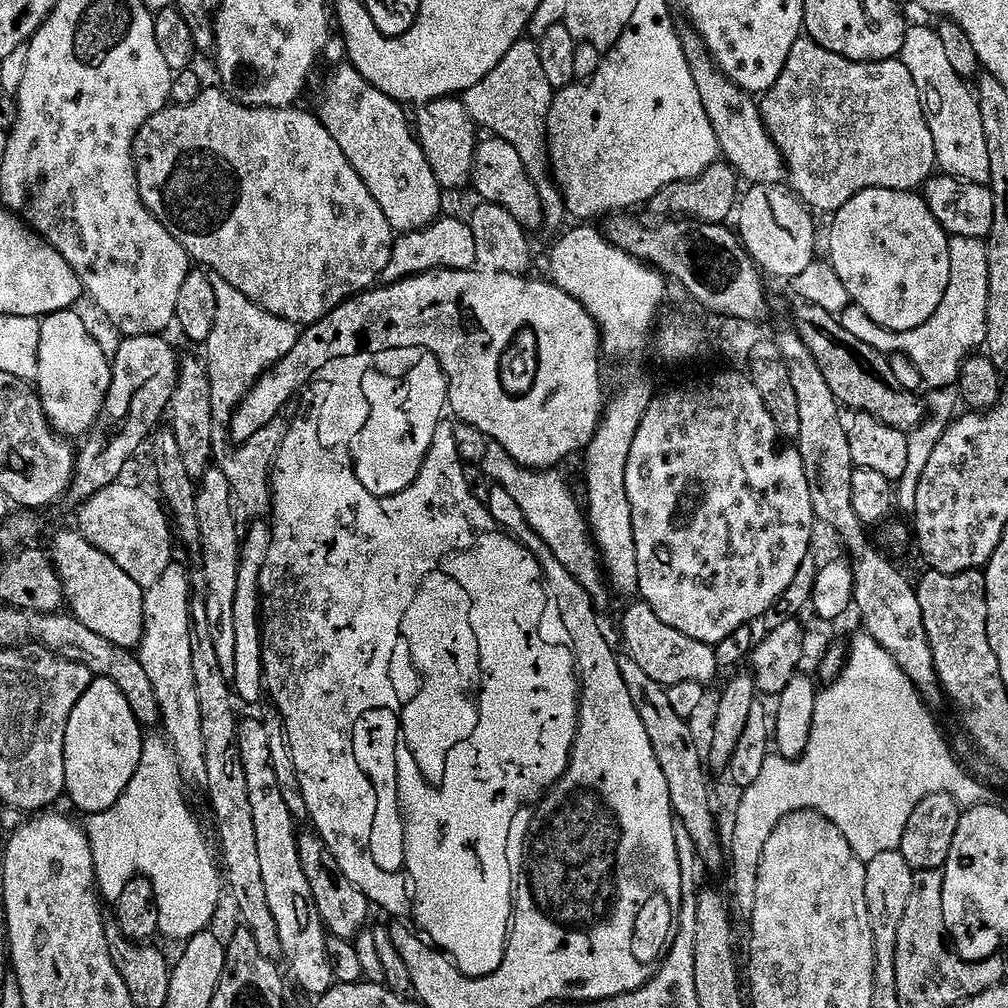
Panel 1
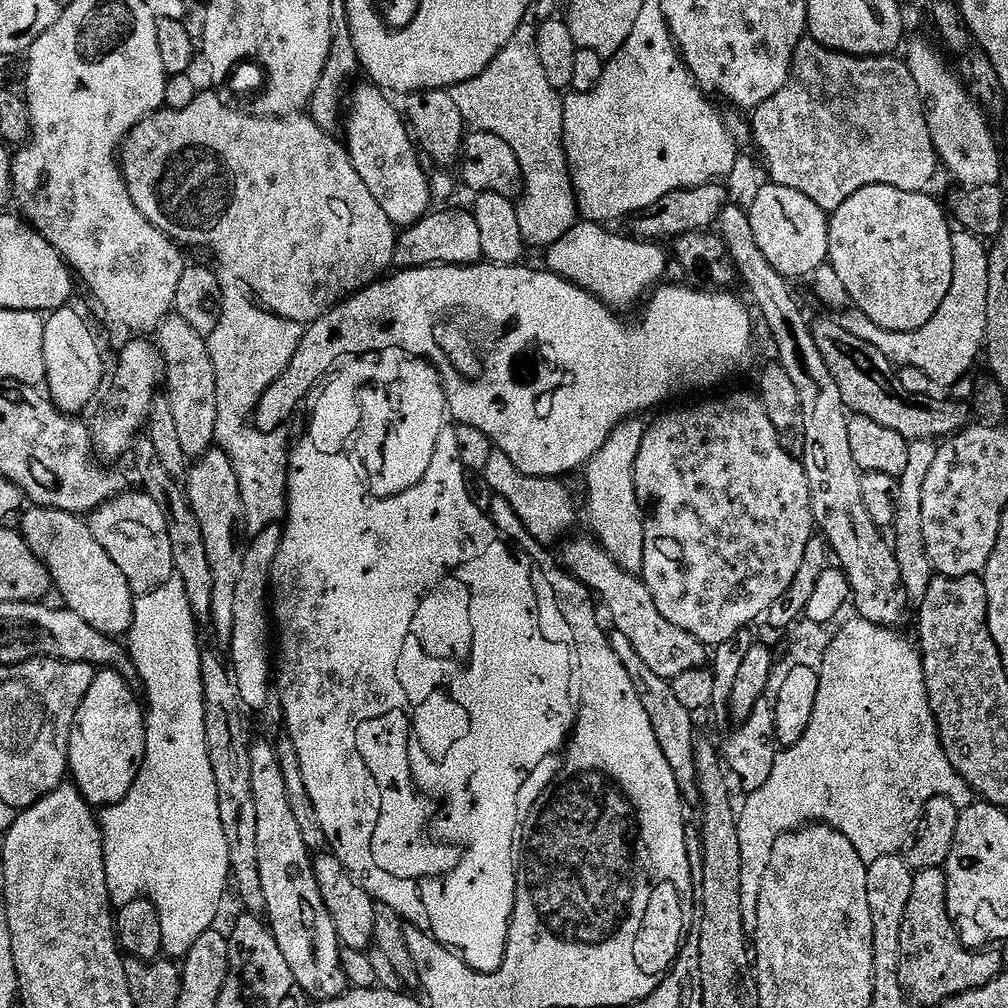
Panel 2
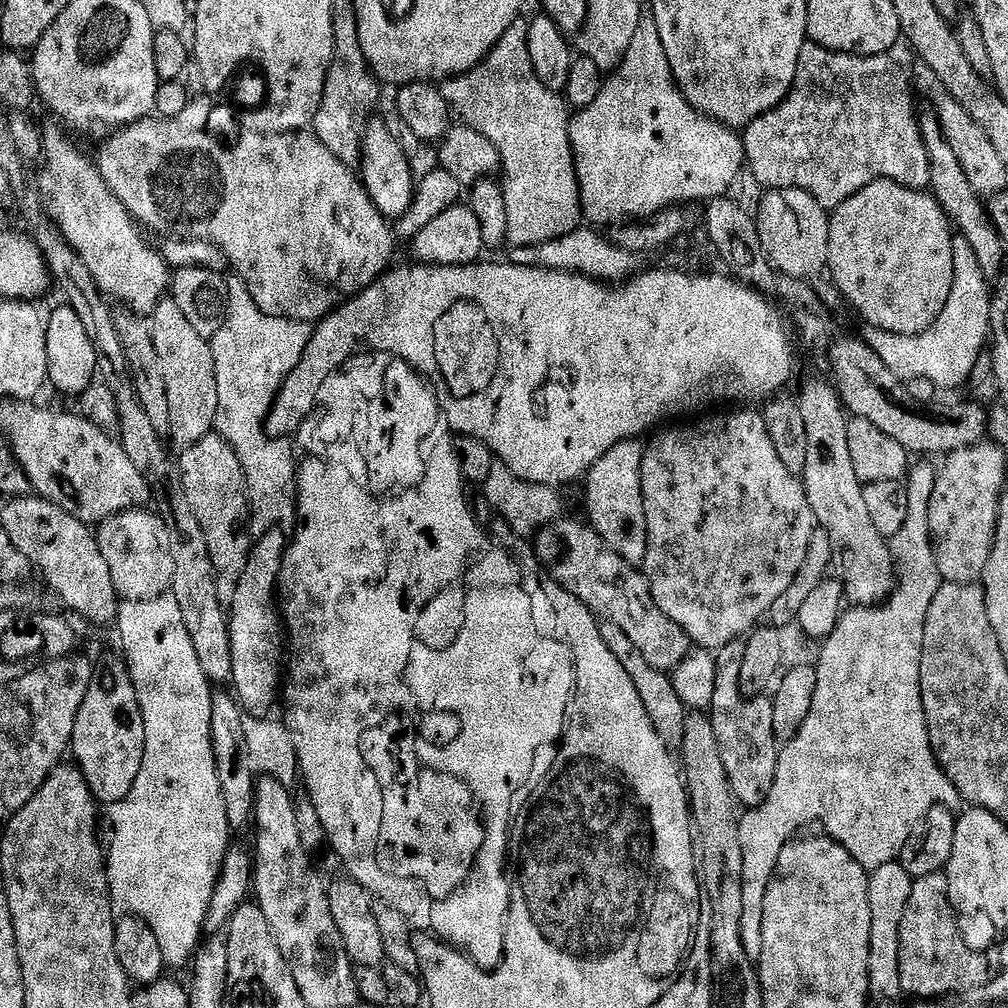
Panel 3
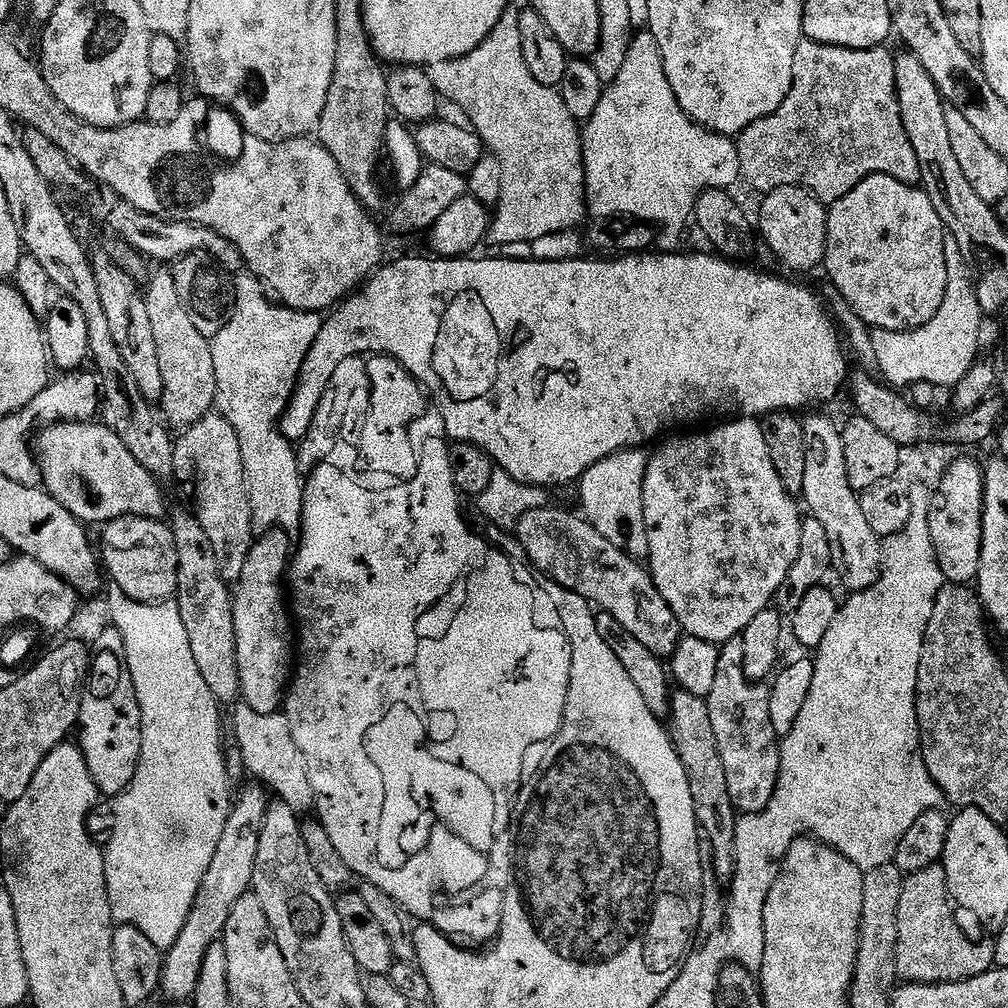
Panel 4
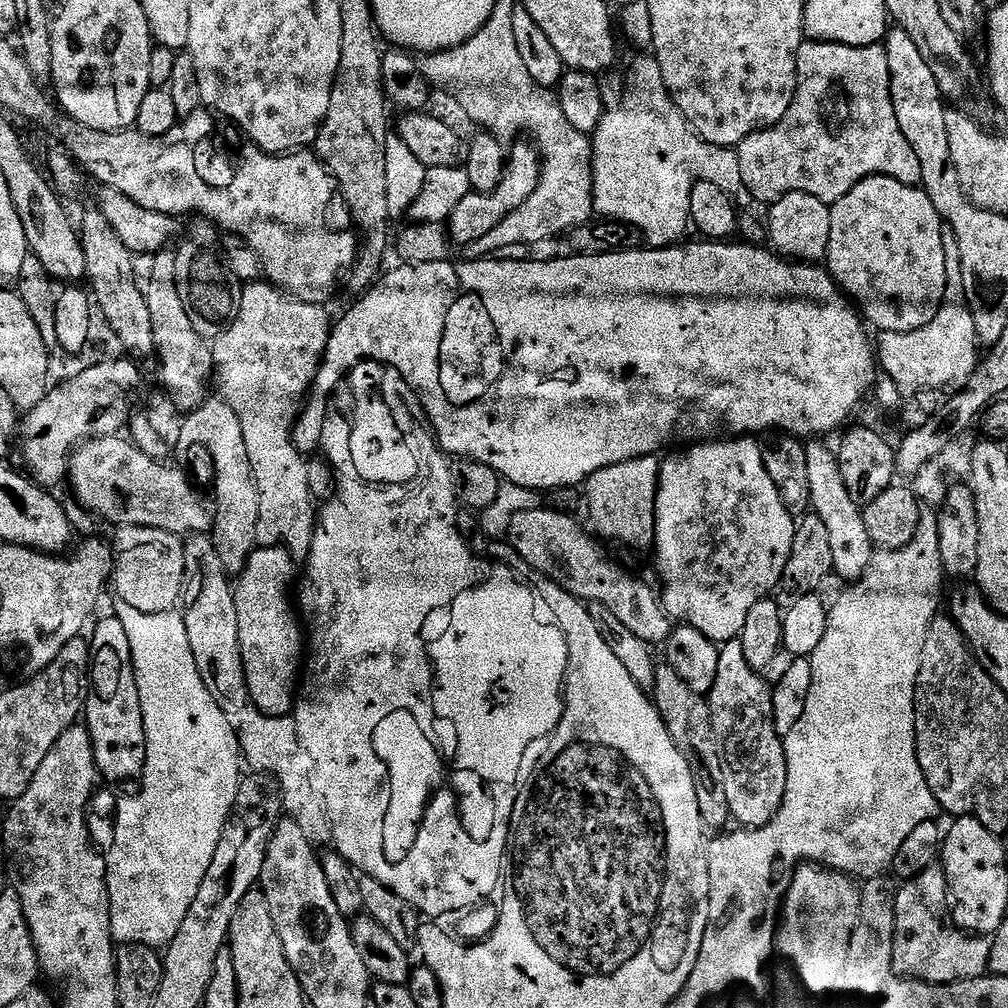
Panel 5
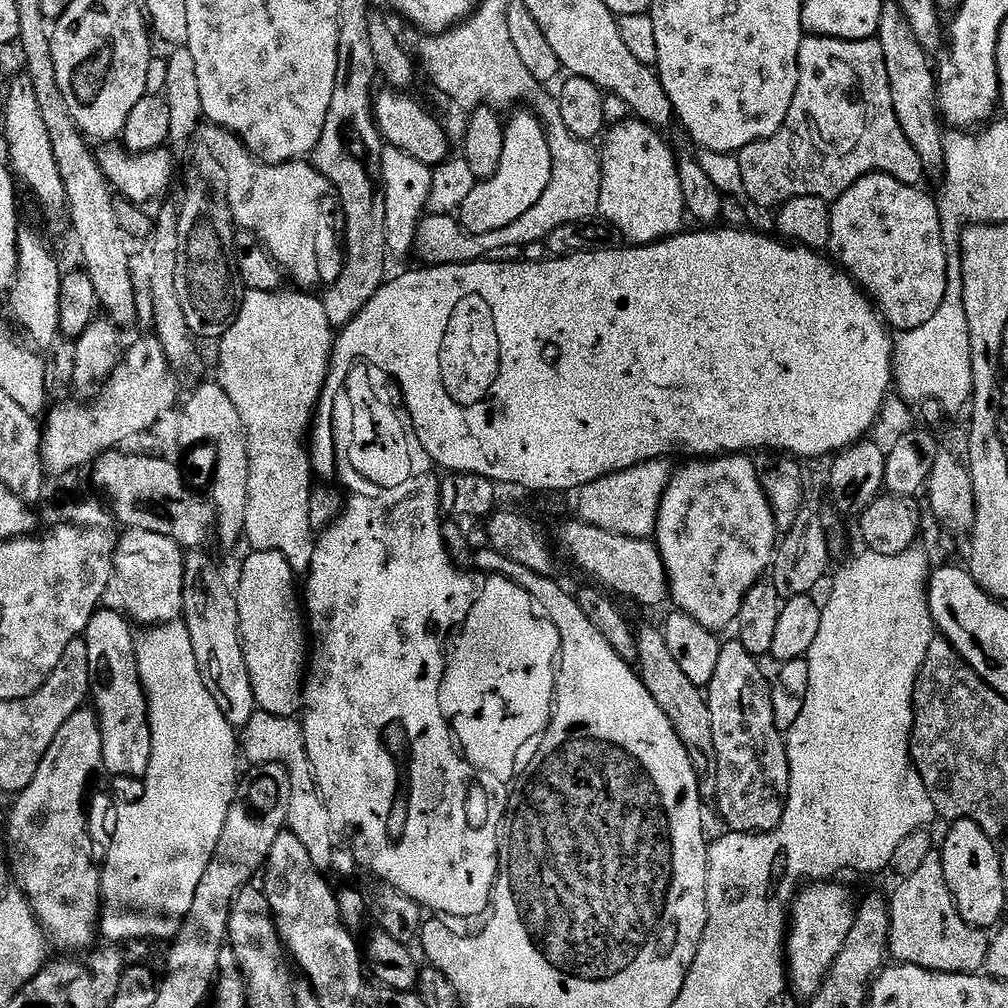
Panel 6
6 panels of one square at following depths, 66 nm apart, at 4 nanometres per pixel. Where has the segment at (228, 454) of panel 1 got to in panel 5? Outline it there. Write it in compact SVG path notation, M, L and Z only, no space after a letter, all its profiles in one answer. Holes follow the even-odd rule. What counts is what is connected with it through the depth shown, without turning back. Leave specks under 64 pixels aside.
M248 282L243 285L244 293L240 299L240 312L236 316L236 320L231 324L221 336L215 337L212 344L212 362L214 365L214 380L220 384L219 395L230 406L230 410L234 410L238 414L238 422L242 422L242 434L246 438L246 454L250 454L250 466L254 474L254 482L258 490L258 498L260 499L260 509L258 510L258 534L256 535L257 545L261 548L284 548L291 554L293 561L307 561L312 543L314 542L314 534L316 533L316 521L318 519L318 508L314 503L314 499L310 492L310 485L307 482L307 464L305 453L299 452L292 441L292 428L296 424L296 419L300 417L300 413L306 403L306 397L311 393L312 383L316 377L316 372L320 368L320 360L324 356L324 351L328 345L328 335L332 333L333 321L328 320L328 308L323 304L311 304L310 302L302 302L298 298L288 295L286 292L280 291L279 288L267 282Z

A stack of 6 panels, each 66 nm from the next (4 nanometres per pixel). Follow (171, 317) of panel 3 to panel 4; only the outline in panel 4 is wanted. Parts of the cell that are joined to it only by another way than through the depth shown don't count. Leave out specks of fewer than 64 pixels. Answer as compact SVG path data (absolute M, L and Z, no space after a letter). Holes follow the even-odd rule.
M160 266L143 289L150 313L154 342L158 345L158 367L162 370L162 398L158 408L173 429L183 430L202 422L216 408L216 371L211 339L198 334L174 282L172 268Z

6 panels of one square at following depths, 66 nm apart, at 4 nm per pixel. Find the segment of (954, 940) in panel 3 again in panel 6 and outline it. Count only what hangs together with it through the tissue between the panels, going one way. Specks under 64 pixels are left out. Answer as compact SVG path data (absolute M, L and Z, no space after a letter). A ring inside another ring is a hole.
M933 850L919 870L903 877L899 883L896 893L890 896L888 910L891 959L898 964L918 966L931 972L967 976L979 973L987 962L990 936L985 929L976 928L962 918L956 900L950 894L950 886L946 886L946 870L940 852Z

